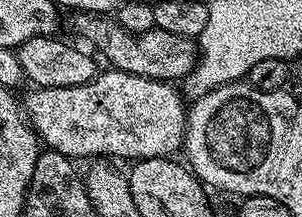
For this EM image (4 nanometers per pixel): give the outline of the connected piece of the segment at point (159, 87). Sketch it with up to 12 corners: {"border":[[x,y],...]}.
{"border":[[113,69],[30,89],[39,140],[75,161],[173,156],[173,82]]}

